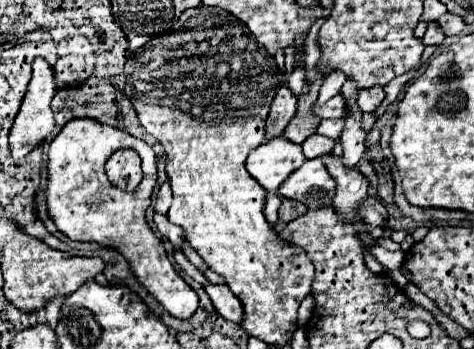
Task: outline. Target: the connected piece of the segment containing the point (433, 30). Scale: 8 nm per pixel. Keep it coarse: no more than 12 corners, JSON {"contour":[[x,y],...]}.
{"contour":[[429,23],[423,45],[441,45],[445,35],[437,23]]}

